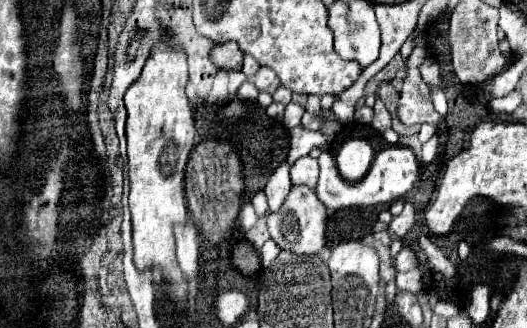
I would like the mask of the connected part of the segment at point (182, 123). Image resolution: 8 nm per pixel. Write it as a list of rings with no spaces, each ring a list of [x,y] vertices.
[[[164,29],[162,39],[158,45],[154,45],[154,51],[150,51],[150,57],[142,69],[142,75],[124,95],[124,105],[128,111],[126,119],[126,137],[128,137],[128,165],[130,165],[130,213],[132,213],[132,235],[134,235],[134,261],[138,269],[154,269],[158,267],[166,285],[170,299],[174,301],[174,307],[184,311],[184,305],[188,305],[188,281],[182,277],[182,271],[176,263],[174,255],[174,225],[188,221],[188,207],[186,207],[186,195],[184,195],[184,169],[190,157],[190,151],[194,147],[196,127],[192,109],[186,97],[186,81],[188,81],[188,65],[186,65],[186,53],[182,49],[174,49],[170,43],[172,35],[168,29]]]

